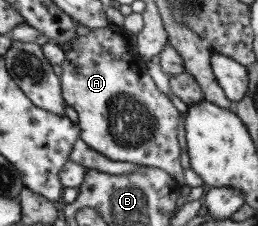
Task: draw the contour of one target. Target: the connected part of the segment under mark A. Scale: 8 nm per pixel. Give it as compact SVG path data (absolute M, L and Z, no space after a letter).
M79 24L75 25L75 38L71 40L69 45L65 45L64 49L64 59L61 63L60 67L63 70L62 75L59 77L61 93L63 96L63 101L74 109L77 113L78 119L78 127L79 127L79 139L87 145L89 149L100 153L105 159L109 161L121 161L127 163L135 163L137 165L156 167L170 173L178 183L183 186L184 179L182 176L181 165L179 164L179 145L177 144L177 125L178 125L178 117L180 114L175 110L173 104L165 94L161 91L157 90L155 84L153 84L153 80L147 73L147 67L145 65L145 61L140 58L137 54L136 49L133 46L129 46L127 44L127 37L125 35L117 35L117 33L113 33L111 29L108 28L99 28L95 30L91 30L87 27L79 26Z

